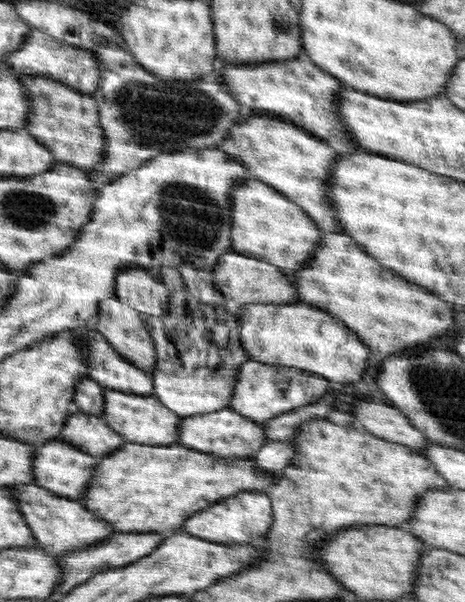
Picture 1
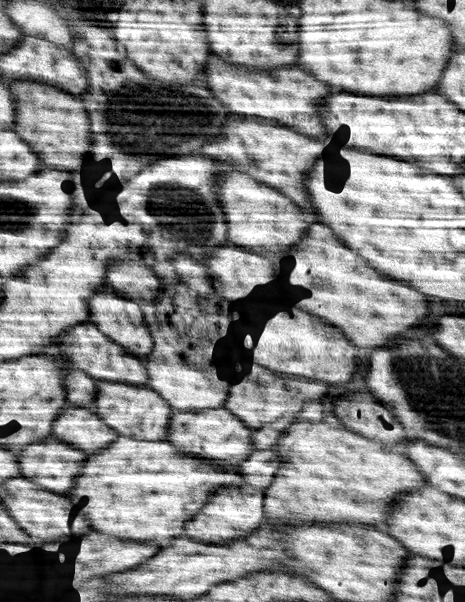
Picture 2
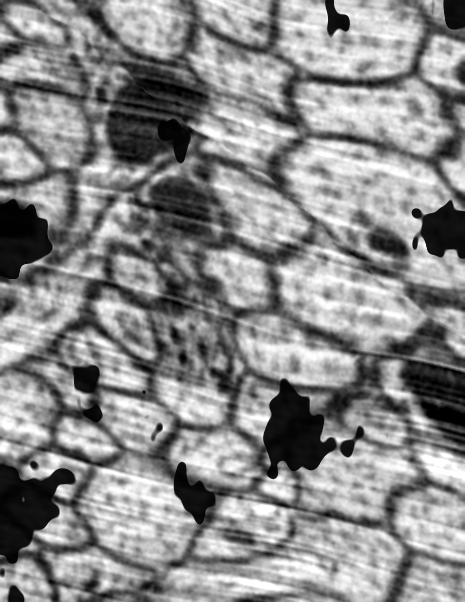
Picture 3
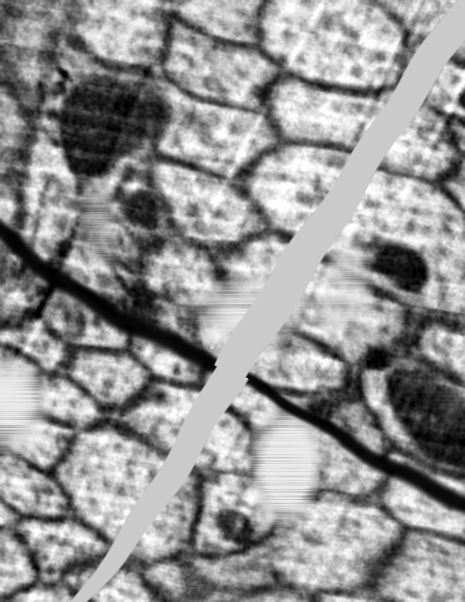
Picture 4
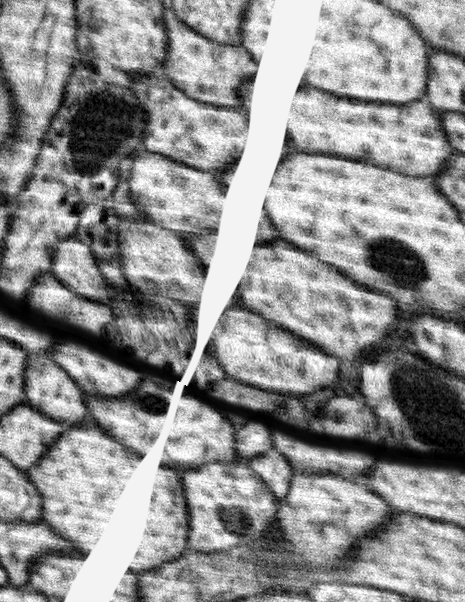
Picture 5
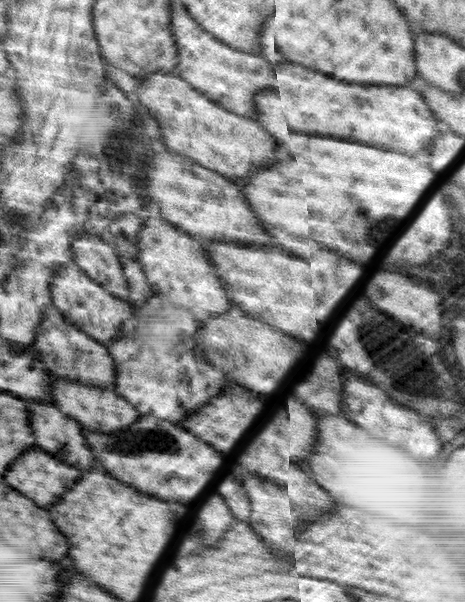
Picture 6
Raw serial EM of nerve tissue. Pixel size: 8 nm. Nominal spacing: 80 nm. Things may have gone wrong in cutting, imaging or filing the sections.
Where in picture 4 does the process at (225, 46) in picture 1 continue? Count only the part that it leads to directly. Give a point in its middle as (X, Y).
(215, 1)

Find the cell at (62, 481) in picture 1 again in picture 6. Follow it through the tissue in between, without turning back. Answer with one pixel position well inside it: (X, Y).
(40, 476)

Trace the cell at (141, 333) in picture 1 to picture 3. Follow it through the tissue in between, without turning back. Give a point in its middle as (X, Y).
(131, 324)

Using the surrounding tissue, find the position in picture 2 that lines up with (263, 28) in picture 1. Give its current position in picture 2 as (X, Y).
(266, 43)

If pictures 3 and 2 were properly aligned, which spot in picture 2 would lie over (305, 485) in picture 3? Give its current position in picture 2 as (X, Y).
(276, 473)

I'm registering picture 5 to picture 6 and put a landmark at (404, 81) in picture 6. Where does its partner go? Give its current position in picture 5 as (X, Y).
(406, 98)

